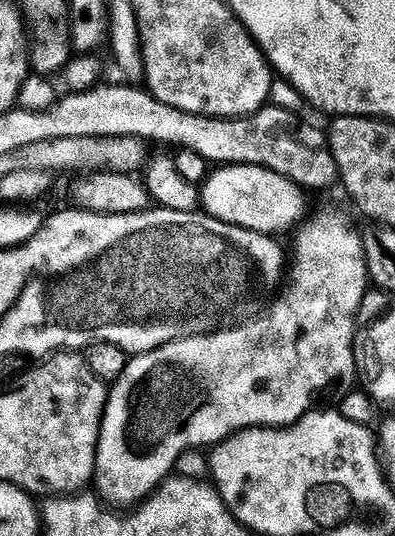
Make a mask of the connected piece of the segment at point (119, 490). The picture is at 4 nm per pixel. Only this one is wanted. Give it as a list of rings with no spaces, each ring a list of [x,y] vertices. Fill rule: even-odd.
[[[153,352],[133,355],[127,361],[123,372],[113,380],[109,387],[107,406],[104,407],[98,450],[95,456],[92,490],[97,501],[101,505],[108,504],[112,507],[109,509],[112,510],[120,510],[116,508],[133,509],[144,502],[140,497],[140,492],[144,492],[144,488],[148,488],[153,494],[164,482],[160,476],[160,452],[156,452],[156,456],[152,456],[152,460],[144,460],[144,464],[136,464],[136,460],[132,460],[132,456],[128,456],[128,452],[124,452],[123,442],[124,416],[128,414],[128,388],[132,388],[132,384],[136,384],[136,380],[140,380],[140,376],[144,376],[144,372],[148,372],[148,368],[152,368],[152,364],[156,360],[157,357]],[[140,468],[144,468],[144,472],[140,472]]]

